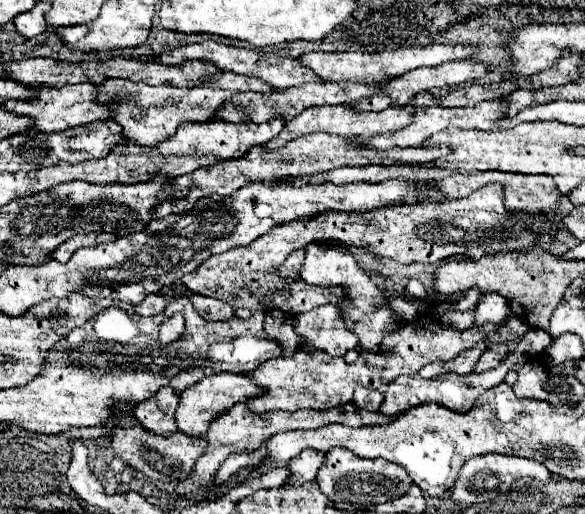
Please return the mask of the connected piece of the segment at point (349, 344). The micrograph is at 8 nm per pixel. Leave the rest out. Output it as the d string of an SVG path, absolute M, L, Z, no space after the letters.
M332 304L294 316L294 328L310 343L308 348L320 348L332 356L344 356L350 348L359 348L357 336L346 329L340 310Z

